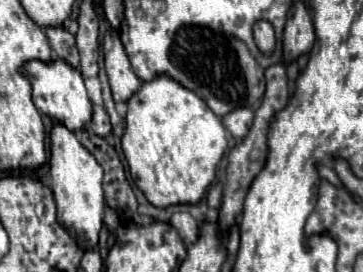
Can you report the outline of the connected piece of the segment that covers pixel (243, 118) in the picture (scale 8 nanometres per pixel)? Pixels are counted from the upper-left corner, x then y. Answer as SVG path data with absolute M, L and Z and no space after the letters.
M241 107L241 109L235 109L231 113L227 113L223 117L223 125L225 129L235 137L235 139L243 139L249 131L253 123L253 111L249 107Z

